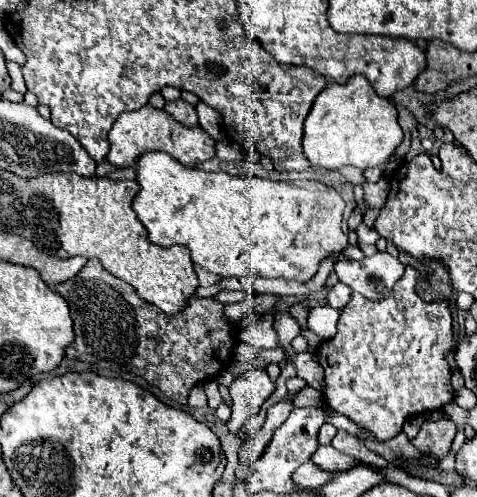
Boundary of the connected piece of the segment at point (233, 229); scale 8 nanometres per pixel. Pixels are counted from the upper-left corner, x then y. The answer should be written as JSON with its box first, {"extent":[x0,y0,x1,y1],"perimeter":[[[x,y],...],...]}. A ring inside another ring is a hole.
{"extent":[133,152,347,282],"perimeter":[[[167,152],[141,154],[135,162],[135,174],[141,190],[133,198],[133,210],[147,228],[149,240],[159,246],[187,246],[193,262],[221,278],[261,276],[309,282],[317,274],[323,258],[347,248],[347,234],[341,230],[345,202],[337,190],[321,182],[277,182],[257,176],[205,172],[179,164]]]}

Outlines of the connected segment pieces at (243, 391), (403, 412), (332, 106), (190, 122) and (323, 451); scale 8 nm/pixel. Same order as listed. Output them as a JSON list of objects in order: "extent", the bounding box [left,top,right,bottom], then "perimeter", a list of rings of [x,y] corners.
[{"extent":[227,370,275,436],"perimeter":[[[265,370],[257,372],[243,372],[235,378],[235,382],[229,386],[231,400],[233,400],[233,414],[227,422],[227,428],[231,434],[239,436],[245,420],[261,408],[261,404],[271,396],[275,384],[269,380]]]},{"extent":[315,266,455,440],"perimeter":[[[407,266],[403,278],[383,300],[367,300],[365,296],[353,292],[349,304],[341,310],[337,334],[331,340],[323,342],[315,352],[317,362],[325,370],[325,404],[331,410],[341,412],[353,418],[353,422],[369,428],[379,440],[395,438],[409,418],[441,410],[449,402],[453,402],[455,396],[455,390],[451,386],[451,368],[445,360],[445,354],[455,346],[449,302],[423,302],[417,294],[419,278],[429,276],[431,272],[419,272]]]},{"extent":[303,74,403,170],"perimeter":[[[355,74],[347,80],[347,84],[327,84],[327,88],[315,98],[311,112],[305,120],[305,138],[303,138],[303,150],[309,158],[313,168],[327,168],[327,170],[339,170],[343,166],[355,166],[361,170],[383,166],[387,158],[397,150],[397,146],[403,140],[403,130],[397,122],[397,110],[387,100],[375,94],[371,84],[365,76]]]},{"extent":[165,100,197,126],"perimeter":[[[171,100],[165,104],[165,110],[175,118],[179,120],[181,124],[185,126],[197,126],[197,110],[193,104],[185,102],[185,100]]]},{"extent":[311,444,359,472],"perimeter":[[[331,444],[329,446],[319,446],[317,452],[311,456],[311,462],[317,464],[317,468],[325,468],[325,472],[347,472],[349,468],[355,468],[359,462],[347,454],[341,454],[335,450]]]}]

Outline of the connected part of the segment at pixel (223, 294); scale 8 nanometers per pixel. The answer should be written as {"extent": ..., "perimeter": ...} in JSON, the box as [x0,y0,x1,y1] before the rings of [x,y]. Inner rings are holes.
{"extent":[215,290,249,304],"perimeter":[[[221,290],[215,294],[217,300],[221,300],[221,304],[229,304],[229,302],[241,302],[247,300],[249,296],[245,292],[237,292],[237,290]]]}

